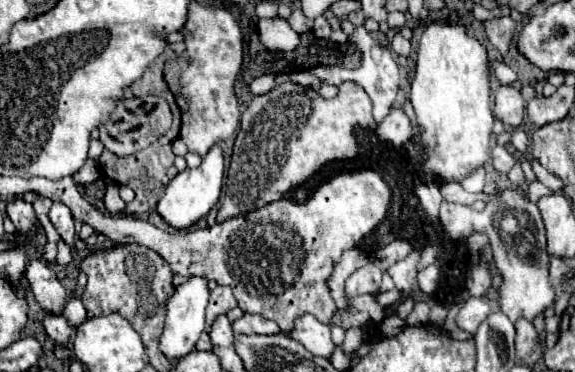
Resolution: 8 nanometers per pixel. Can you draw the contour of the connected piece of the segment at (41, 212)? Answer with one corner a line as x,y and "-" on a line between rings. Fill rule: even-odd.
39,196
35,202
33,202
33,208
35,208
35,212
37,212
37,216
39,216
39,222
41,222
41,226
43,228
47,228
47,230
51,230
53,226
51,226
51,222
47,220
47,212
49,212
49,208
51,208
51,200
49,198
43,198
43,196

